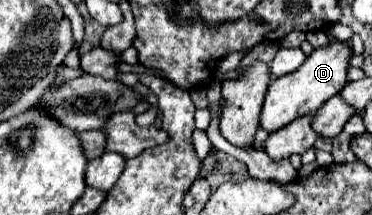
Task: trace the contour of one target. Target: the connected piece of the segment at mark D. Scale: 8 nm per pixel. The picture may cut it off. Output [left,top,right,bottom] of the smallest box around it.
[260,39,354,133]

